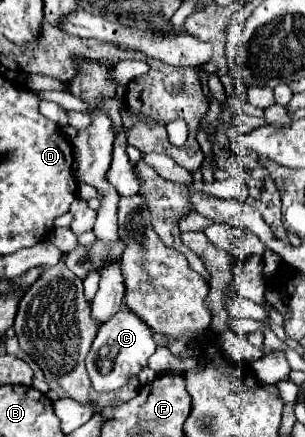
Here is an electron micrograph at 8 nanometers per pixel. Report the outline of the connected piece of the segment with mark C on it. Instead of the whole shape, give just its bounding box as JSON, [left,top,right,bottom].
[86,306,156,392]

